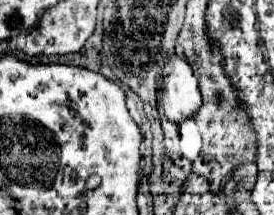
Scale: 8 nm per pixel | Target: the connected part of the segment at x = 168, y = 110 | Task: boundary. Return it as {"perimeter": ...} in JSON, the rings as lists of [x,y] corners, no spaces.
{"perimeter":[[[173,53],[163,67],[161,103],[165,117],[173,123],[181,123],[185,115],[195,113],[201,105],[197,77],[193,75],[187,59],[179,53]]]}

